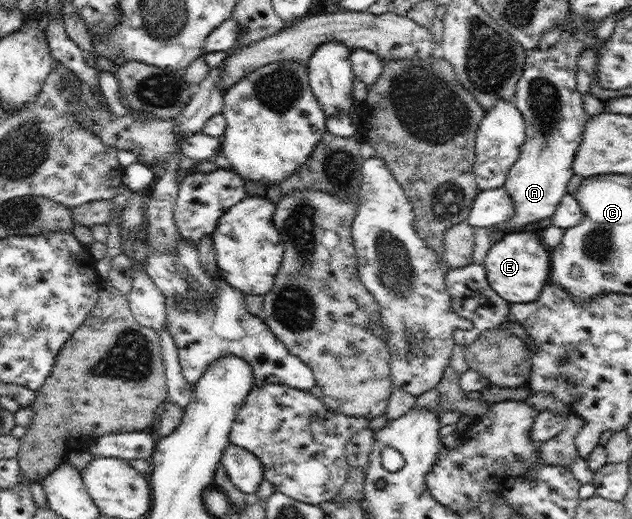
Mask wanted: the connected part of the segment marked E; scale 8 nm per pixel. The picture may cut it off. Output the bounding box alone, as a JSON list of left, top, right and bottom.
[484,231,550,304]

